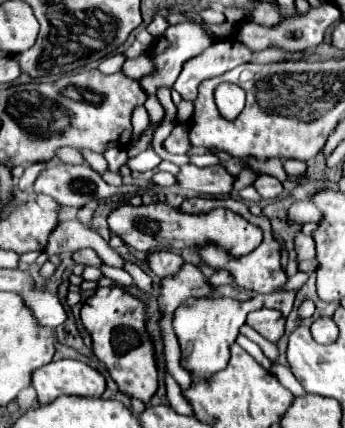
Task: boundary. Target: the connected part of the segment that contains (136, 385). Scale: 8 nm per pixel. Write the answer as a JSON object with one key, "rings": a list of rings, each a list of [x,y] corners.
{"rings":[[[120,286],[96,288],[96,292],[84,300],[80,318],[92,336],[92,352],[108,368],[120,392],[146,404],[158,390],[158,370],[154,364],[152,342],[144,328],[144,304]]]}

